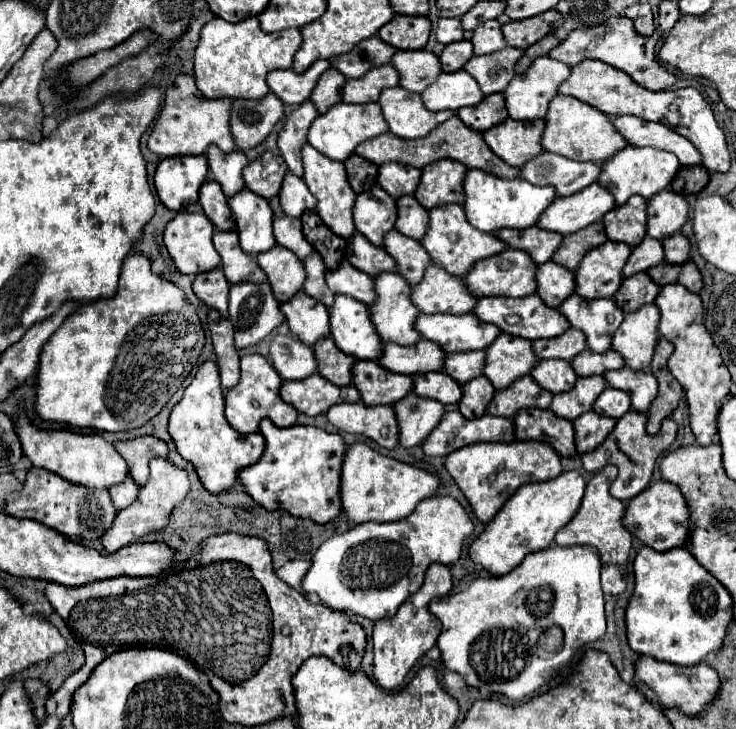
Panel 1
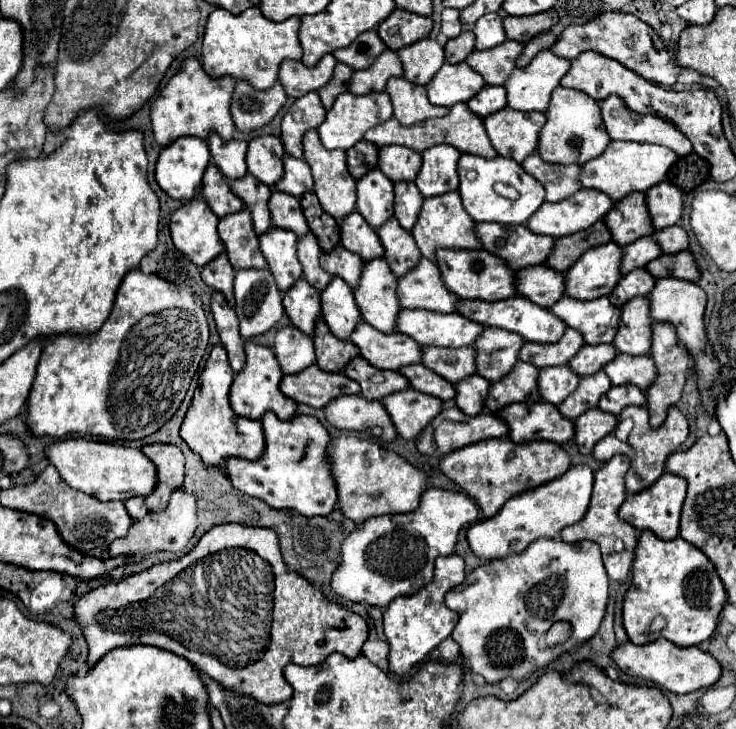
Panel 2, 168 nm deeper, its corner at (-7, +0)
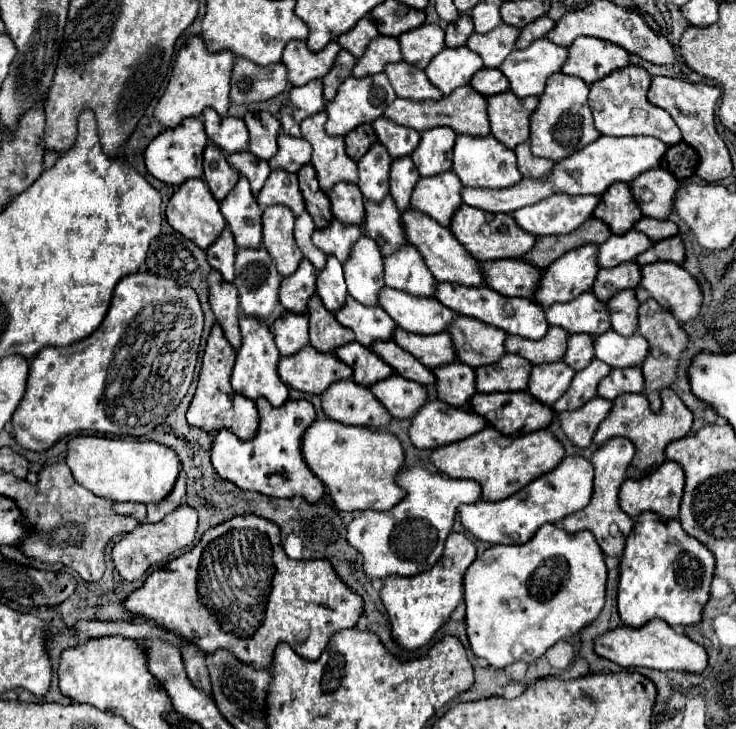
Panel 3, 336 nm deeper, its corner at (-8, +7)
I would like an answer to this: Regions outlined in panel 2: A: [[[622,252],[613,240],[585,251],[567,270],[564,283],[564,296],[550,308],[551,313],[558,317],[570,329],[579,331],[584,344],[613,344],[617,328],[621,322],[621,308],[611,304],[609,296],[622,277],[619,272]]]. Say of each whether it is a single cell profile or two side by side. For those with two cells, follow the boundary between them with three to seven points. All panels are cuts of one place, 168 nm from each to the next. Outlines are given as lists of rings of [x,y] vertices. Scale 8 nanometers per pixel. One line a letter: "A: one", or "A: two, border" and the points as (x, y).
A: two, border (564, 296), (571, 296), (579, 300), (588, 300), (596, 296), (607, 296)

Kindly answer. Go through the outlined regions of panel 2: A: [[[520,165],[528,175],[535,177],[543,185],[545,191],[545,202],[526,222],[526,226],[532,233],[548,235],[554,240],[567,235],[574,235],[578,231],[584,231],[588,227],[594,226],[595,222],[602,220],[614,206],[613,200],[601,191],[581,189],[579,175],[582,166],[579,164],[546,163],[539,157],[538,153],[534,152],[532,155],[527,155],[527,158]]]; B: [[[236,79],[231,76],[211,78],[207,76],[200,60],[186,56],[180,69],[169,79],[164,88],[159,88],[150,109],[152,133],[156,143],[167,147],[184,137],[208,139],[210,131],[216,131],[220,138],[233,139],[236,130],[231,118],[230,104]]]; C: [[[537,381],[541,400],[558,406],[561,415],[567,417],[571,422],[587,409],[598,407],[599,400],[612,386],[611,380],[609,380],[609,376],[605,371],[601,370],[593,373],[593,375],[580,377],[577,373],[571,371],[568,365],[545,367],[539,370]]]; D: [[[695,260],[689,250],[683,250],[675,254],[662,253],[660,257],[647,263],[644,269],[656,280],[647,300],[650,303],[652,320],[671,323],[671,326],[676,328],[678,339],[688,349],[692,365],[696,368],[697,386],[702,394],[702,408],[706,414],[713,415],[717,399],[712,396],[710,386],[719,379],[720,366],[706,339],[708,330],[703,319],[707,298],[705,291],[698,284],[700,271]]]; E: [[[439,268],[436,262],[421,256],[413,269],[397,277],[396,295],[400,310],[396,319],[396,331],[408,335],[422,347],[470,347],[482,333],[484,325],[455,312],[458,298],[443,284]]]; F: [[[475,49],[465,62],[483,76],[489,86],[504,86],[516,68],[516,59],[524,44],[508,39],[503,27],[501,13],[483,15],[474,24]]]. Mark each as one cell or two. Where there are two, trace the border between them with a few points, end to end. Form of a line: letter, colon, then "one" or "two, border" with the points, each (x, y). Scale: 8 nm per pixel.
A: two, border (581, 189), (561, 200), (545, 201)
B: one
C: two, border (580, 377), (577, 386), (557, 405)
D: two, border (655, 279), (671, 276), (697, 283)
E: two, border (400, 308), (423, 308), (438, 312), (455, 312)
F: two, border (507, 39), (489, 48), (475, 48)

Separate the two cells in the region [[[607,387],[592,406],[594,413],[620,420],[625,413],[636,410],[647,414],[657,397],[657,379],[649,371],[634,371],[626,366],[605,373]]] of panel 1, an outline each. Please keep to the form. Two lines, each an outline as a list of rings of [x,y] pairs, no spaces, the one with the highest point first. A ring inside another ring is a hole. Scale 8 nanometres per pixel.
[[[626,366],[621,370],[605,373],[607,386],[630,394],[631,410],[647,414],[652,400],[657,397],[657,379],[649,371],[634,371]]]
[[[607,386],[596,398],[592,410],[598,415],[620,420],[625,413],[631,410],[630,394],[621,389]]]

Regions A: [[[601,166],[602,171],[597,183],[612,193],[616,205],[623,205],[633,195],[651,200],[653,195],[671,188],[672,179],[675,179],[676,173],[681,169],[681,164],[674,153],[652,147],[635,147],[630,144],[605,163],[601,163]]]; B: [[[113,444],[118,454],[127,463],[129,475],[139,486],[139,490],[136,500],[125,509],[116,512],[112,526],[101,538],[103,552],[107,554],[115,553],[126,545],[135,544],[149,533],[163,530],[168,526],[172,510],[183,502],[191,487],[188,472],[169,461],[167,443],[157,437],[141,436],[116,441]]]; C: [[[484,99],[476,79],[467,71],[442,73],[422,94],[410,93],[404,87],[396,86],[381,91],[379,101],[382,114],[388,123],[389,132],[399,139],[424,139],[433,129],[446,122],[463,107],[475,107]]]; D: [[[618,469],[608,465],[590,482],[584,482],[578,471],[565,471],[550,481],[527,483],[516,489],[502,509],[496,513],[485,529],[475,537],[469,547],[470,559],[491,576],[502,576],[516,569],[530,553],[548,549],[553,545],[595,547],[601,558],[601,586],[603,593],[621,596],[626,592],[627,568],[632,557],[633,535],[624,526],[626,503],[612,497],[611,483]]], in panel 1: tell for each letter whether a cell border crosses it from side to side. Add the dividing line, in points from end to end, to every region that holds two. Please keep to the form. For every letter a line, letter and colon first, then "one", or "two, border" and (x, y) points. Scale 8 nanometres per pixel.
A: one
B: two, border (166, 458), (156, 456), (148, 463), (148, 476), (145, 482), (139, 486)
C: two, border (421, 94), (421, 101), (429, 110), (450, 109), (456, 112)
D: two, border (587, 482), (576, 512), (555, 533), (553, 538), (554, 544)

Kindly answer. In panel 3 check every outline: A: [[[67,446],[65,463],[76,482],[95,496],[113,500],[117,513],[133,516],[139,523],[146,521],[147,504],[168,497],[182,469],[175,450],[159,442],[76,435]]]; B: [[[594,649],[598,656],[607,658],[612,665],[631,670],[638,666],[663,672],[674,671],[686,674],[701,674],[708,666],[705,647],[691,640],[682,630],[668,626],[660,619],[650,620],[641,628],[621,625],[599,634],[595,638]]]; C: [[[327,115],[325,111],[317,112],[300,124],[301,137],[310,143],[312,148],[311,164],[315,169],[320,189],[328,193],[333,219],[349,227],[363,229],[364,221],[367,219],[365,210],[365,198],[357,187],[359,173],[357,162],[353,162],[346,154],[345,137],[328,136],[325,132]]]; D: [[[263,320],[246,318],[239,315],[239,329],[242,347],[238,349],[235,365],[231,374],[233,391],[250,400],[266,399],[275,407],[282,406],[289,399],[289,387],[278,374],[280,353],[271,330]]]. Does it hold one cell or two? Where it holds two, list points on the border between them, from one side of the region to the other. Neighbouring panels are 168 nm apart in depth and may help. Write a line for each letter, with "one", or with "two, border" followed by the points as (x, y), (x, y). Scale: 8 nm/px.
A: two, border (116, 504), (122, 501), (139, 501), (146, 505)
B: one
C: two, border (356, 184), (339, 182), (327, 192)
D: one

